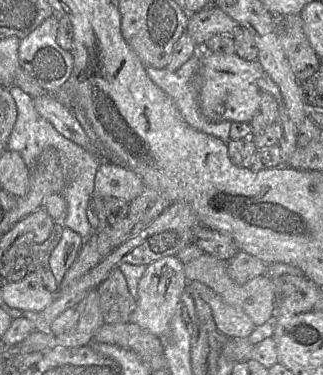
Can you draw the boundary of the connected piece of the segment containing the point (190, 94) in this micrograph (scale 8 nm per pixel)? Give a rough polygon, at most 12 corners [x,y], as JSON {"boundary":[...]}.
{"boundary":[[204,50],[176,71],[146,74],[173,100],[188,125],[227,143],[231,122],[211,122],[199,108]]}

